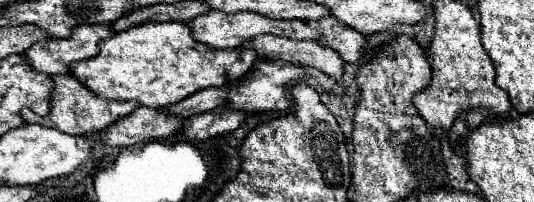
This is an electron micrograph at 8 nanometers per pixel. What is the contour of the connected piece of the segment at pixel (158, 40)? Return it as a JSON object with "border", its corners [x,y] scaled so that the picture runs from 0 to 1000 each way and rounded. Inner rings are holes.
{"border":[[[320,104],[320,114],[264,114],[253,124],[230,163],[219,163],[219,183],[197,193],[185,213],[189,252],[174,292],[148,302],[133,322],[137,371],[163,421],[174,460],[182,460],[193,490],[223,490],[223,500],[260,500],[275,530],[309,530],[335,510],[339,490],[361,470],[365,450],[388,441],[388,431],[414,431],[421,411],[433,411],[440,391],[451,391],[463,342],[474,332],[481,262],[463,233],[440,233],[440,243],[399,243],[384,213],[373,213],[358,183],[358,144],[350,114]]]}

